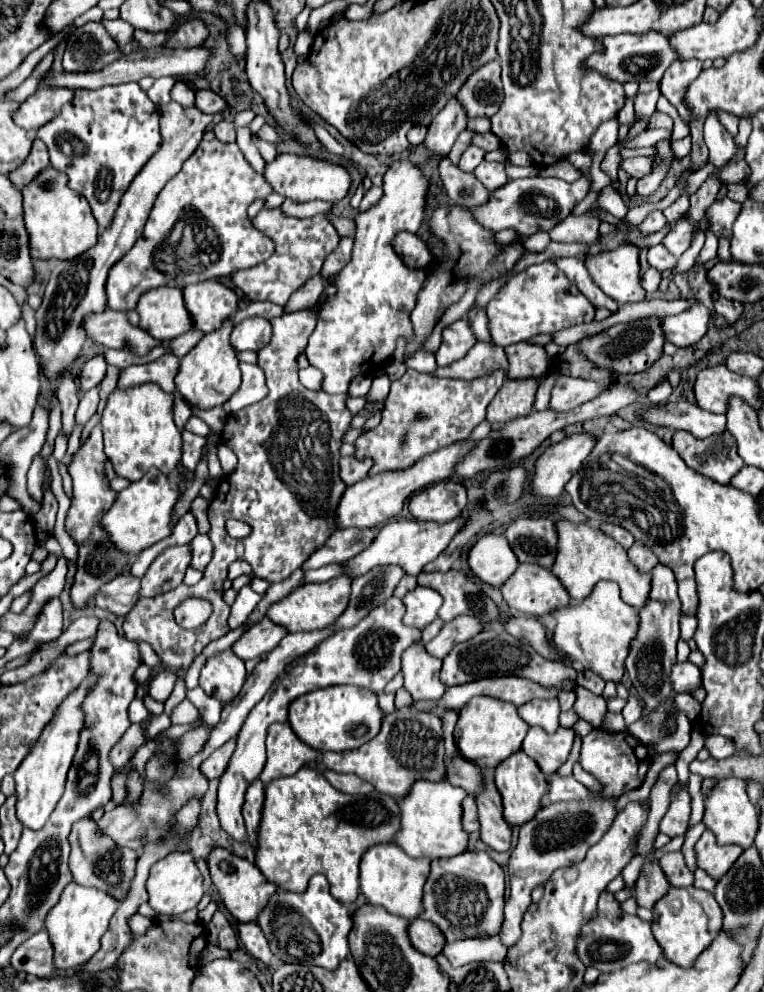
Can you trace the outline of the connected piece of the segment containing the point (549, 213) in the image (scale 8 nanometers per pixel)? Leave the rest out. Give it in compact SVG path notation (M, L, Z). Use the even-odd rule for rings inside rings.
M532 177L532 179L512 179L504 189L496 189L496 193L490 193L488 205L482 205L480 209L472 209L472 215L492 231L502 229L516 229L524 237L530 237L538 231L550 231L560 221L564 221L574 207L586 197L590 189L590 183L586 177L580 177L574 183L566 183L562 179L544 179L544 177Z

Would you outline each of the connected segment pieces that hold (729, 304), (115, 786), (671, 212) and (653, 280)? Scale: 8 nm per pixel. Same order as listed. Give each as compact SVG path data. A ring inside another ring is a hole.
M720 297L720 299L714 303L714 309L716 309L716 313L722 315L730 325L734 325L734 323L740 319L740 315L744 313L744 305L742 305L742 303L730 301L730 299L724 299L724 297Z
M124 767L118 775L112 777L112 801L116 801L116 803L124 801L124 793L126 793L126 789L124 789L124 773L126 771L128 771L128 767Z
M682 195L678 201L674 201L674 203L672 203L668 209L664 209L662 213L664 213L664 217L666 217L668 223L674 223L674 221L678 221L682 215L686 215L688 209L690 209L688 195Z
M648 269L644 275L642 275L642 287L648 291L648 293L654 293L660 285L660 273L656 269Z

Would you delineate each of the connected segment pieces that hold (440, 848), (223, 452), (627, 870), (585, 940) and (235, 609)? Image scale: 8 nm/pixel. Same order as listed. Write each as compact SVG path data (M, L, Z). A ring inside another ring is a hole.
M418 779L412 789L398 799L400 807L400 827L394 835L394 843L410 857L430 857L444 859L466 851L468 833L460 825L460 803L468 793L448 781L426 781Z
M218 445L218 458L222 463L222 473L224 475L228 475L228 473L232 473L236 469L236 455L225 445Z
M636 855L624 869L622 869L622 879L624 879L624 885L626 885L626 889L632 889L634 887L634 883L636 883L636 879L638 879L638 873L640 873L640 869L642 865L645 863L644 859L639 855Z
M604 891L598 901L596 921L592 921L592 925L586 925L584 933L580 935L578 957L586 967L594 967L600 973L614 973L614 971L624 969L638 961L656 963L662 957L662 947L654 939L654 935L650 931L650 923L638 919L636 915L624 915L620 911L620 905L616 903L614 895Z
M248 585L240 589L234 605L232 605L232 611L230 611L230 617L228 617L228 625L230 629L238 629L244 625L244 621L248 619L248 615L252 613L252 609L258 605L262 595L254 593Z

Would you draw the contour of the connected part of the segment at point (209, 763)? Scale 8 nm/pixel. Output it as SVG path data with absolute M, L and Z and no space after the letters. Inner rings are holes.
M236 739L226 741L220 749L216 749L216 753L210 753L210 757L200 765L200 771L204 773L206 779L218 779L224 773L226 765L234 753L234 747L236 747Z

